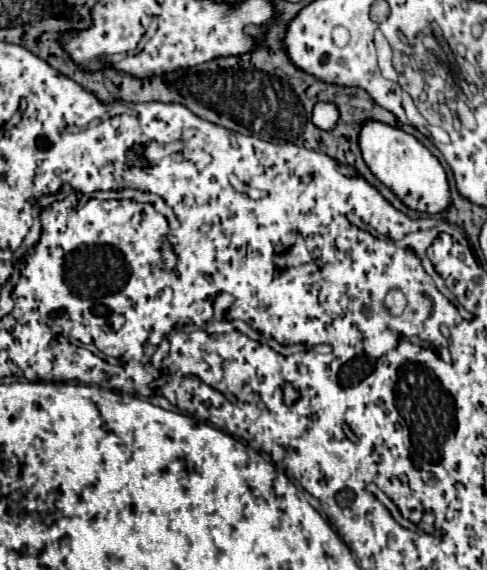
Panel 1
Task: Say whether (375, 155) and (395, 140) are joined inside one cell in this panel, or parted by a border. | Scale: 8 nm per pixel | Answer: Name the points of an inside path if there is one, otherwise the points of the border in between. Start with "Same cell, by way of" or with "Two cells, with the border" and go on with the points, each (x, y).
Same cell, by way of (388, 153)

